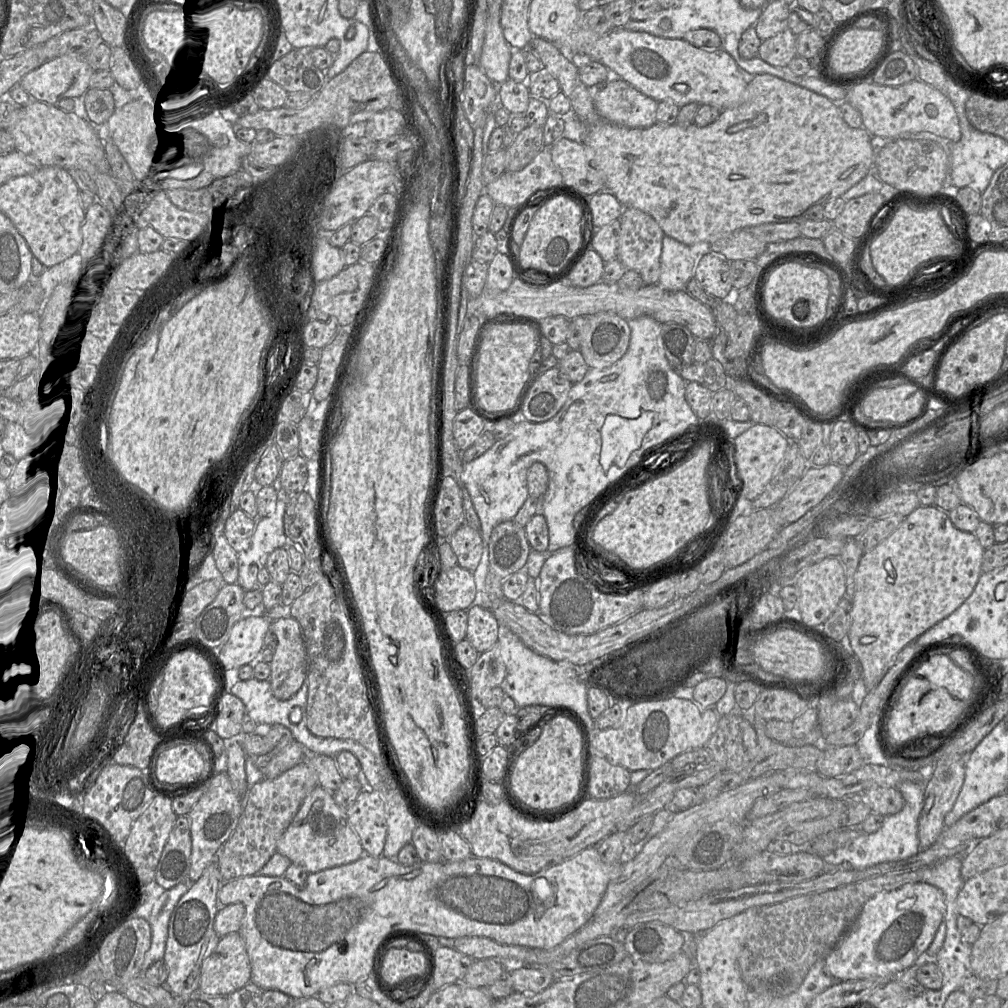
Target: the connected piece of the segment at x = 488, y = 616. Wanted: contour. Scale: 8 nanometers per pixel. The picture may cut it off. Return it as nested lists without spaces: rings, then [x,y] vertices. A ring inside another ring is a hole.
[[[473,604],[468,610],[466,639],[481,654],[498,641],[499,621],[490,609]]]

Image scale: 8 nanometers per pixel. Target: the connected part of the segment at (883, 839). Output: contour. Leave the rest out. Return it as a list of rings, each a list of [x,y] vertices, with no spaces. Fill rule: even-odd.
[[[905,781],[897,789],[902,794],[905,805],[896,814],[884,816],[882,826],[874,833],[861,834],[852,842],[837,848],[823,857],[825,863],[838,866],[849,861],[853,869],[864,869],[883,862],[893,862],[908,859],[920,851],[918,838],[918,820],[924,805],[924,784]]]

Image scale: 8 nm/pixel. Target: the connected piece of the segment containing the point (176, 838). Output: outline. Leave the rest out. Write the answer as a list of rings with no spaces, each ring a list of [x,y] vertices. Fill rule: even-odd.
[[[188,814],[177,816],[156,868],[155,882],[165,890],[185,882],[190,870],[191,853]]]

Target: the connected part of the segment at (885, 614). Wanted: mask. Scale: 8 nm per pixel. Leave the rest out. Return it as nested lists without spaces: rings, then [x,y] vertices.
[[[920,505],[904,518],[890,536],[862,555],[855,574],[851,626],[847,635],[851,654],[859,663],[867,691],[876,686],[885,667],[906,645],[967,600],[982,574],[984,551],[975,533],[957,529],[948,512],[936,505]]]

